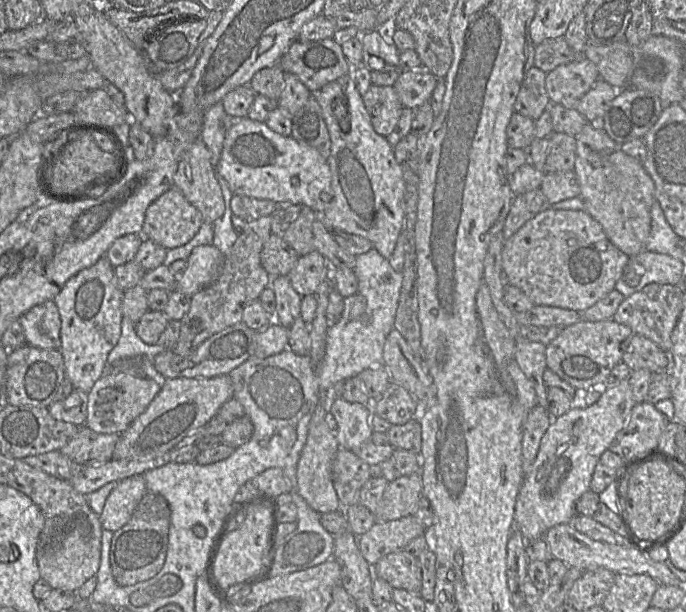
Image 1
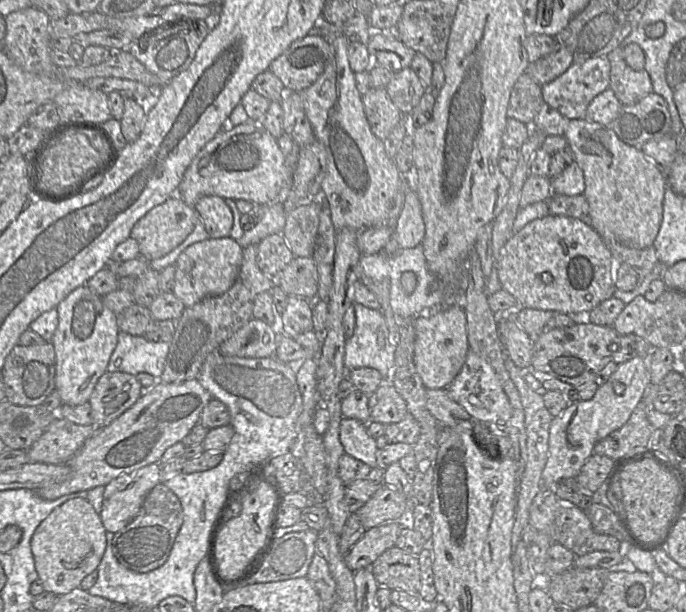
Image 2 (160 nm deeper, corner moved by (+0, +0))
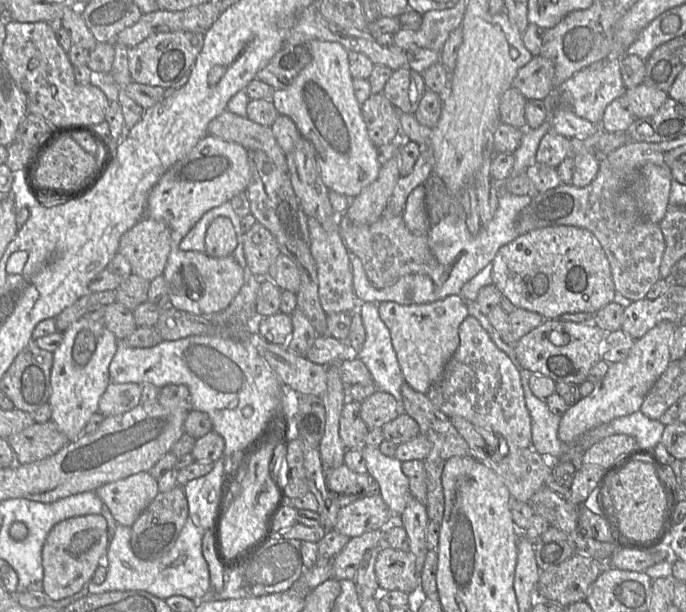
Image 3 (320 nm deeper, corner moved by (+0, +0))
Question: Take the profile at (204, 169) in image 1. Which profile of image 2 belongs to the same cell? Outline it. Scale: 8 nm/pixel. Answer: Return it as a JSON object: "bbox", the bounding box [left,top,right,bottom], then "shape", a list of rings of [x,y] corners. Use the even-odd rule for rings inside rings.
{"bbox":[194,196,233,238],"shape":[[[204,196],[194,205],[209,238],[229,237],[233,216],[225,200],[219,196]]]}

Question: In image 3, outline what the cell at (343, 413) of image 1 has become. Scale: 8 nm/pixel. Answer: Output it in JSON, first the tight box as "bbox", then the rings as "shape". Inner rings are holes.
{"bbox":[360,445,413,519],"shape":[[[363,445],[360,451],[365,460],[367,474],[379,484],[380,496],[389,507],[393,519],[398,518],[413,498],[409,479],[403,473],[402,461],[395,457],[388,457],[377,447]]]}

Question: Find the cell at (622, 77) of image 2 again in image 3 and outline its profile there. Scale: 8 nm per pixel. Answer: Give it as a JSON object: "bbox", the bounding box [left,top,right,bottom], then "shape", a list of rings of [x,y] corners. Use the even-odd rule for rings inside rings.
{"bbox":[626,83,668,118],"shape":[[[644,83],[626,89],[626,97],[632,113],[636,118],[653,116],[668,98],[668,94]]]}

